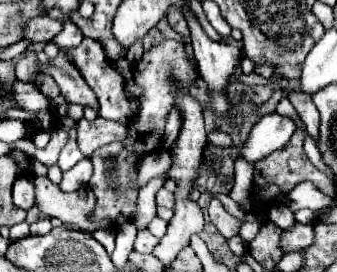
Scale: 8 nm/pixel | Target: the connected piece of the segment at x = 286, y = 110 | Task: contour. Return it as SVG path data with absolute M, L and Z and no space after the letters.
M283 96L283 98L278 102L276 112L280 115L292 118L295 121L296 128L302 129L306 132L306 127L300 119L298 112L286 96Z

